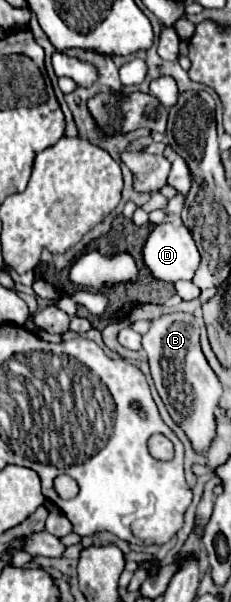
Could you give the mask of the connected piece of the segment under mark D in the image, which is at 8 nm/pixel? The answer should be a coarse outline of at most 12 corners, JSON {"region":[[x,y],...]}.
{"region":[[162,222],[142,248],[152,278],[192,280],[200,254],[184,224]]}

